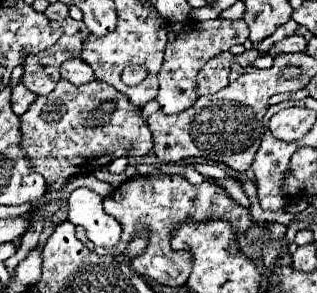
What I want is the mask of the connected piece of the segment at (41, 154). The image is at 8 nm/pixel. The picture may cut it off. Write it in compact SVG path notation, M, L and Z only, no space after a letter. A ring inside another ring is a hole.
M65 79L57 83L51 95L37 97L31 109L21 117L23 149L37 173L51 185L55 179L87 175L99 167L107 167L117 157L141 157L153 149L153 135L147 121L141 117L141 109L135 107L127 95L103 81L91 81L83 87L73 87ZM111 101L115 111L103 125L93 121L95 109L101 103Z

